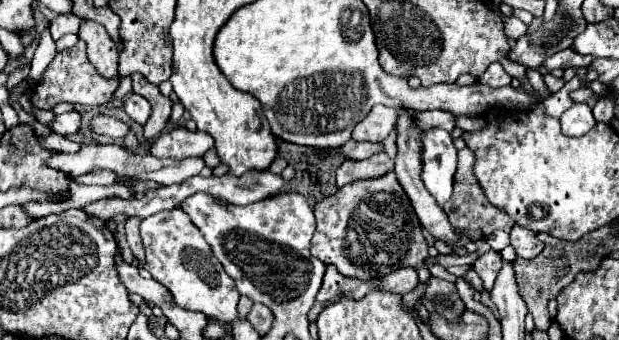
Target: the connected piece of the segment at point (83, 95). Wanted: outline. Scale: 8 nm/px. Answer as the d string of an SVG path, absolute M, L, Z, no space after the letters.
M79 39L71 49L59 51L59 53L55 55L55 59L53 59L51 65L47 67L41 83L33 89L31 101L33 101L33 105L39 107L39 109L51 109L53 105L63 102L85 106L102 106L111 100L117 87L119 87L119 77L105 79L103 75L99 75L99 71L97 71L97 69L89 63L89 59L87 59L85 41Z

